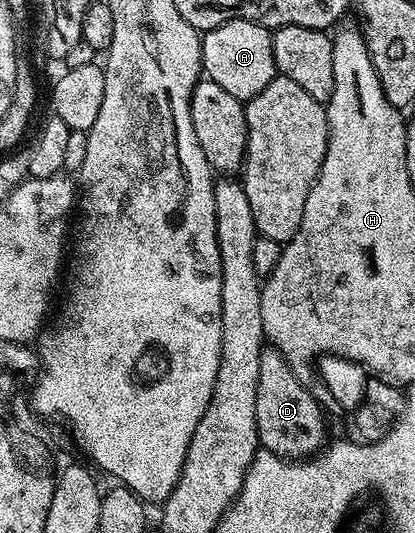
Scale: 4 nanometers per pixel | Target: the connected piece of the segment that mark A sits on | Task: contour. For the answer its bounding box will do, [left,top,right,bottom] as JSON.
[202,18,277,100]

